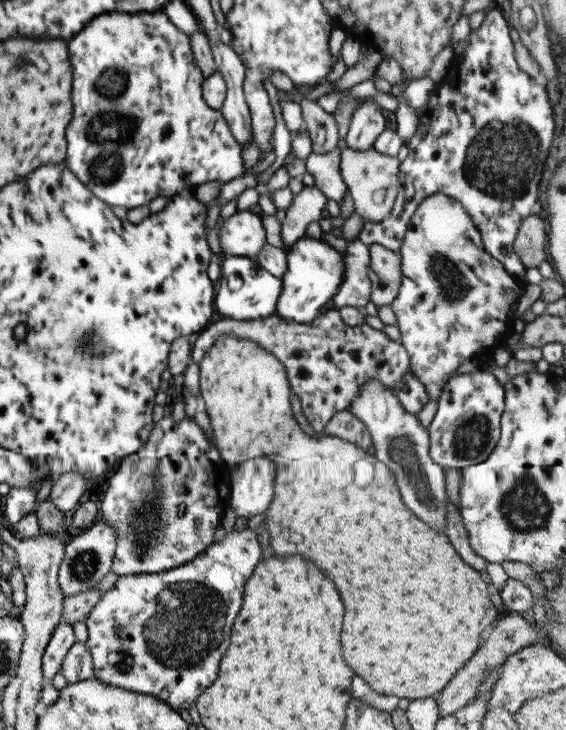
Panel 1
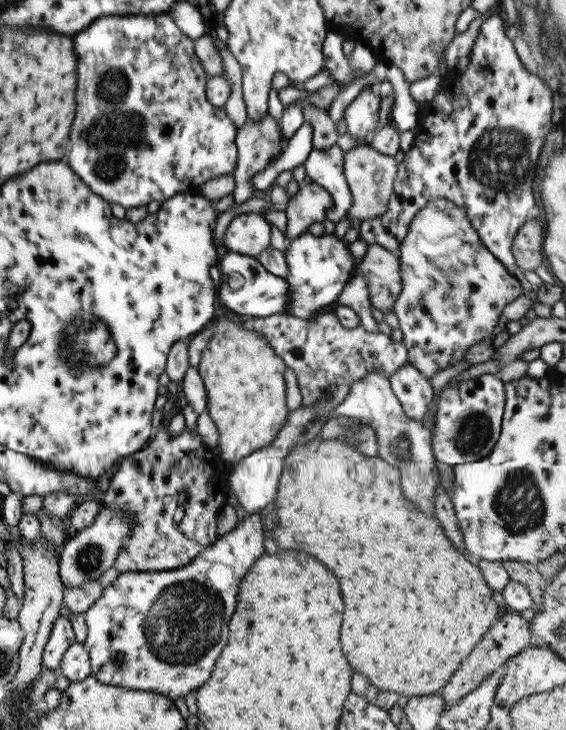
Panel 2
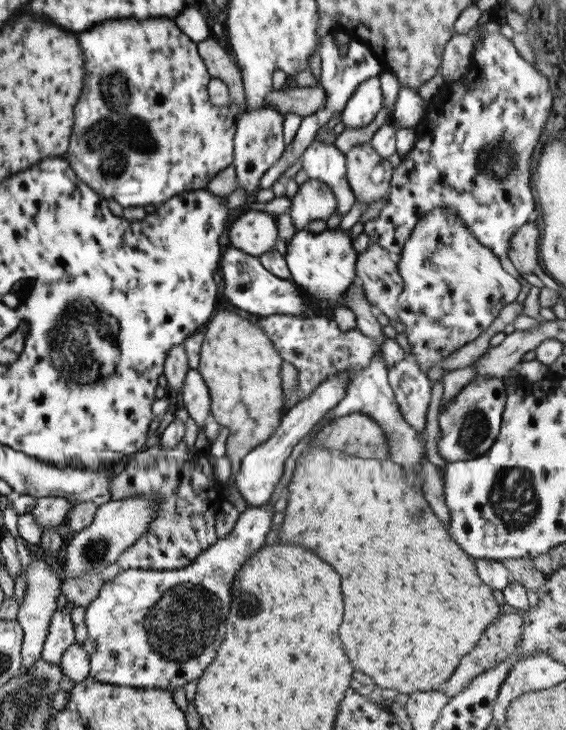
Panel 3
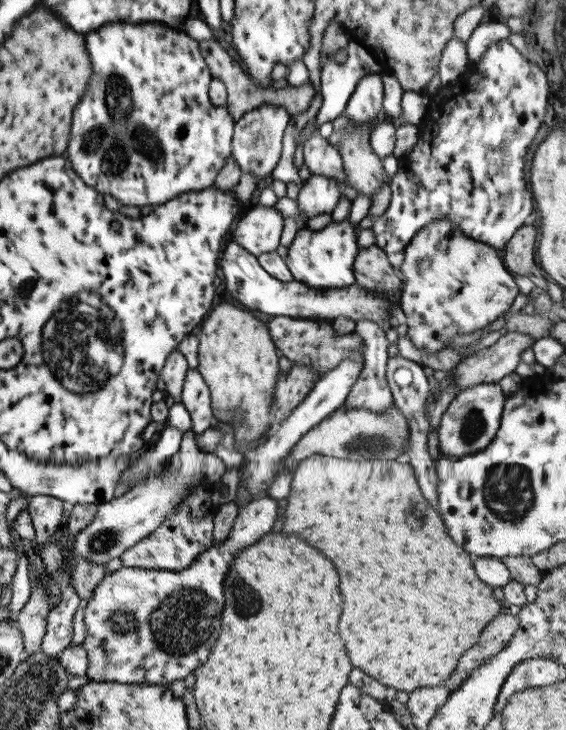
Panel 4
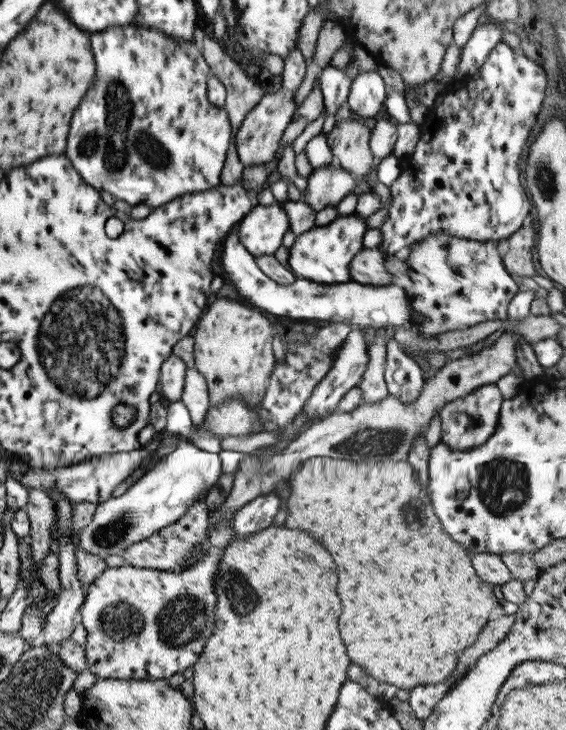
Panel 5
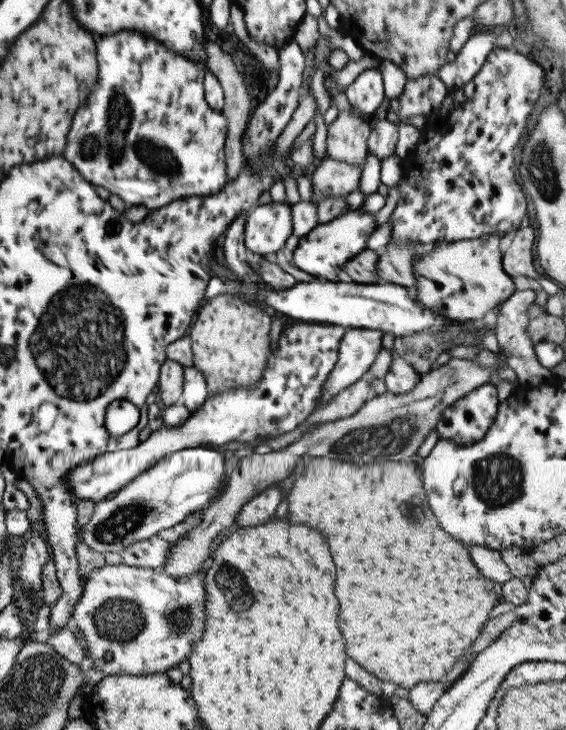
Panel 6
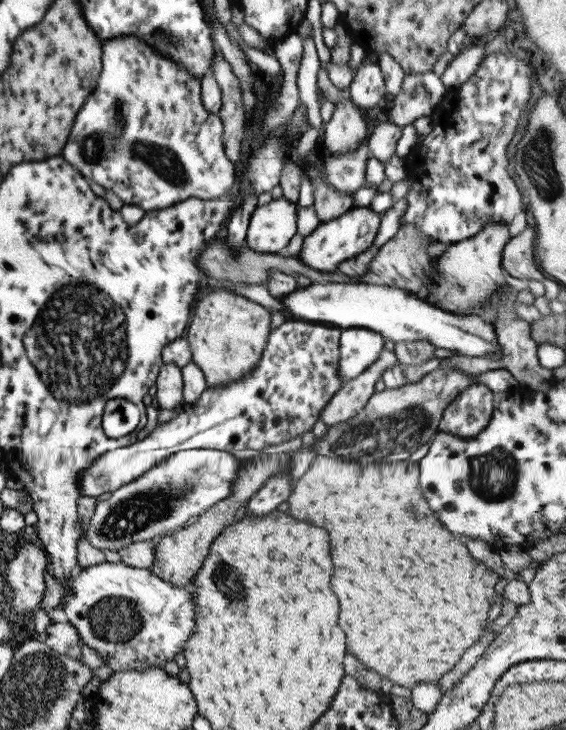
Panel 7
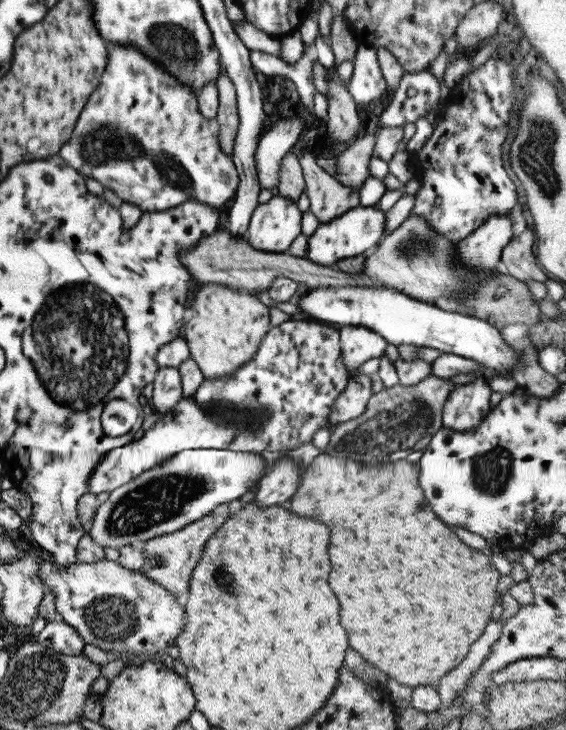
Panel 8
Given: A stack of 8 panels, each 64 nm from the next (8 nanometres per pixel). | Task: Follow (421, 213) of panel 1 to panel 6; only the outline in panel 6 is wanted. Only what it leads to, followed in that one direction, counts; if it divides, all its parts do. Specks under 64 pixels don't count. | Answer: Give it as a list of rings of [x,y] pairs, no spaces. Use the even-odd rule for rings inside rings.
[[[493,234],[471,240],[438,240],[429,252],[415,253],[415,286],[409,294],[419,308],[427,308],[449,322],[480,321],[485,314],[499,312],[499,306],[513,294],[515,286],[502,269],[502,247],[507,237]]]

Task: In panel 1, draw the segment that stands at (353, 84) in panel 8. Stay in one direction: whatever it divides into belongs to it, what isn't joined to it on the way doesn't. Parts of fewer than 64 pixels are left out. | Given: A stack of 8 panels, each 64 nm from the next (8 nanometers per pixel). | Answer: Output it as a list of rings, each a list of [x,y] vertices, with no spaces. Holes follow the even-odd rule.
[[[358,100],[354,109],[346,135],[345,144],[350,150],[365,152],[373,149],[375,138],[385,129],[385,118],[381,109],[371,100]]]

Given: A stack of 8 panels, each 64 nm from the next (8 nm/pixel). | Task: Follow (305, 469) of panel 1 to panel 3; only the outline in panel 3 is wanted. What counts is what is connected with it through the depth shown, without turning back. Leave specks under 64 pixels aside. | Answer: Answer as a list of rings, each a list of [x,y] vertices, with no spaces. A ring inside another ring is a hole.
[[[216,311],[201,331],[203,342],[196,370],[208,390],[211,416],[229,432],[225,438],[225,454],[235,474],[241,458],[272,436],[281,420],[284,410],[279,379],[282,358],[261,328],[236,312]],[[311,449],[309,453],[301,453],[296,458],[295,467],[287,486],[287,503],[285,509],[277,518],[277,538],[281,542],[297,544],[301,548],[311,550],[315,556],[325,560],[341,578],[341,594],[343,594],[343,622],[339,626],[339,640],[343,644],[343,652],[349,658],[353,668],[359,668],[365,676],[373,680],[373,684],[389,690],[397,690],[399,694],[413,692],[429,692],[440,689],[444,682],[457,668],[461,656],[481,639],[485,628],[498,618],[504,608],[497,605],[493,599],[493,590],[483,584],[476,572],[473,560],[459,548],[448,531],[443,530],[443,524],[423,498],[419,488],[413,488],[405,478],[405,470],[401,465],[387,459],[362,459],[341,451],[329,449]],[[361,628],[373,628],[373,636],[361,636]]]

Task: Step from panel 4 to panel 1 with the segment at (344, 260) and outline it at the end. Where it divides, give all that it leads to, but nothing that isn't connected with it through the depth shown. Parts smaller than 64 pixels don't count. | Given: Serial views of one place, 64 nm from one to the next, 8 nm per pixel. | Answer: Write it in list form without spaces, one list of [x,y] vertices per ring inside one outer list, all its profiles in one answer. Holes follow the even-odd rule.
[[[297,238],[289,248],[286,249],[286,269],[281,275],[281,294],[277,297],[273,315],[285,322],[311,322],[319,309],[331,303],[333,295],[339,289],[339,283],[343,279],[343,253],[333,250],[323,240]]]

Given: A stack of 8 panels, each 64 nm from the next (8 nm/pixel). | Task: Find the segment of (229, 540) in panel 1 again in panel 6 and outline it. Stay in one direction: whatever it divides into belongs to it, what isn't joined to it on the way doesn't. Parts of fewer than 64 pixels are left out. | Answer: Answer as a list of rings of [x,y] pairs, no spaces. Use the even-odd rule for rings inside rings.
[[[279,483],[265,488],[263,492],[253,496],[239,509],[235,519],[236,525],[238,528],[245,528],[245,526],[249,528],[249,526],[265,524],[270,517],[274,517],[275,508],[281,498],[282,492]],[[123,563],[105,564],[81,580],[82,594],[74,607],[71,623],[78,627],[85,639],[86,661],[90,668],[97,668],[103,676],[129,674],[147,676],[163,674],[187,660],[194,645],[203,637],[205,629],[206,598],[204,582],[207,566],[200,568],[184,578],[172,578],[161,570],[137,568]]]

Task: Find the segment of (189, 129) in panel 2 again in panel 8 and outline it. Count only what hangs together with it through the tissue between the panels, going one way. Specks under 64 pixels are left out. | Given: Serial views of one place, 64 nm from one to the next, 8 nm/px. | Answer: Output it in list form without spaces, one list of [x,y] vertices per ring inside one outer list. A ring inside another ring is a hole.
[[[107,43],[107,63],[99,77],[99,84],[93,90],[89,100],[85,102],[83,110],[78,115],[75,128],[71,132],[69,140],[61,145],[58,156],[70,167],[81,173],[84,177],[97,180],[102,187],[114,192],[122,202],[137,205],[140,212],[164,211],[167,208],[177,206],[185,201],[193,200],[199,203],[205,203],[209,207],[227,207],[232,202],[237,190],[238,174],[232,161],[227,157],[219,147],[217,135],[219,133],[219,124],[215,118],[205,119],[197,109],[197,93],[189,85],[181,83],[175,75],[165,71],[161,65],[149,59],[145,53],[141,53],[135,45],[117,45]]]

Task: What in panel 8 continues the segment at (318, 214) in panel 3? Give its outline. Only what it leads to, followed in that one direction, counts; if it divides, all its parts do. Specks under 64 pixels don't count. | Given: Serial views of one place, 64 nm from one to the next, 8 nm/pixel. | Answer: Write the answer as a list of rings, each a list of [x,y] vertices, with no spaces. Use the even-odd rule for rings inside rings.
[[[375,132],[353,140],[346,150],[336,156],[335,175],[341,186],[357,189],[368,176],[368,163],[372,158]]]

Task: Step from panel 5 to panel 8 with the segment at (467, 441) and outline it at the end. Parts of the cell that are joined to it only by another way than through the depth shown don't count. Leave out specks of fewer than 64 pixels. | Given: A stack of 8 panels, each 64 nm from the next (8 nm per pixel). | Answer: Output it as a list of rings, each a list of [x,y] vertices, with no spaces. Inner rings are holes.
[[[481,377],[465,384],[455,386],[442,406],[441,427],[455,432],[467,432],[481,424],[489,407],[491,390]]]

